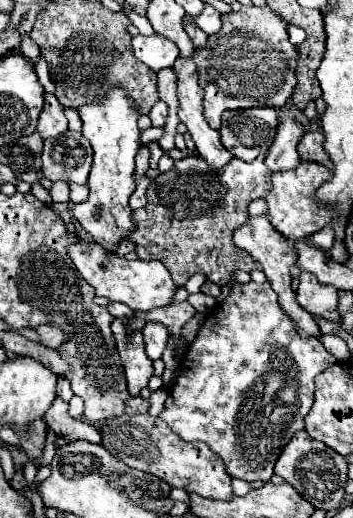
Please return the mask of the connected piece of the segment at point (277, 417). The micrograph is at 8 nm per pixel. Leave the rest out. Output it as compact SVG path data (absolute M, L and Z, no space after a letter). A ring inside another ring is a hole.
M249 281L245 285L233 285L231 287L231 293L227 295L227 299L223 301L223 305L217 305L213 313L207 315L205 323L201 325L201 329L197 331L197 337L195 341L187 347L187 353L183 357L183 361L179 363L179 375L175 379L175 385L167 391L167 401L165 401L165 409L163 413L159 415L183 441L203 441L207 443L213 453L217 453L223 463L225 463L225 469L231 477L239 477L239 479L245 479L245 481L255 481L255 479L261 479L261 481L269 481L273 477L273 467L275 467L275 461L279 459L279 453L283 451L283 447L291 441L291 437L301 431L305 427L305 415L309 413L311 405L313 405L313 393L315 393L315 377L319 373L323 373L325 369L329 369L331 365L335 365L337 359L323 347L323 343L319 339L303 339L299 337L299 333L295 333L295 325L291 325L291 317L287 317L287 313L283 313L279 301L277 301L277 293L271 289L271 283L265 281L261 285ZM261 377L279 377L281 381L281 387L275 391L275 393L261 393Z

